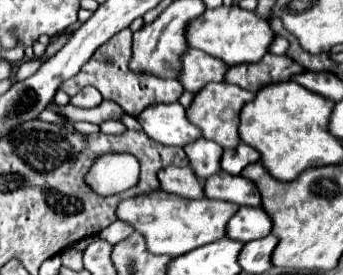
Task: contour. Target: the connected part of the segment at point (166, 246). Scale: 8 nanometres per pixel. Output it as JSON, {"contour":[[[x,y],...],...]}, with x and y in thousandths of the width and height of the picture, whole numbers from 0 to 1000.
{"contour":[[[452,695],[452,702],[417,702],[405,716],[353,731],[341,753],[341,796],[359,811],[376,811],[399,847],[411,847],[440,920],[522,935],[569,898],[586,898],[656,862],[656,818],[685,782],[691,760],[697,745],[673,745],[662,731],[627,731],[603,716],[539,724],[522,709]]]}

